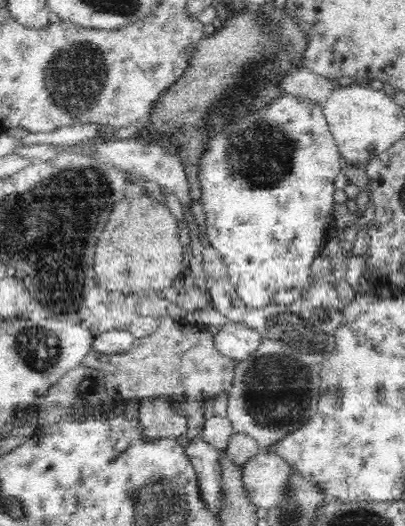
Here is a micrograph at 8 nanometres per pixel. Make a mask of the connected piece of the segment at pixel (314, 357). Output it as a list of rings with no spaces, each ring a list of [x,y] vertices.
[[[211,246],[203,248],[203,268],[217,311],[230,322],[242,323],[261,334],[258,349],[235,366],[231,388],[227,391],[227,416],[235,432],[245,432],[257,441],[260,450],[268,451],[317,414],[322,362],[336,348],[337,330],[345,320],[343,307],[348,296],[336,288],[333,290],[325,278],[317,278],[317,286],[301,293],[301,298],[291,304],[275,301],[263,310],[251,310],[237,298],[227,268],[223,262],[217,262],[217,251]]]

